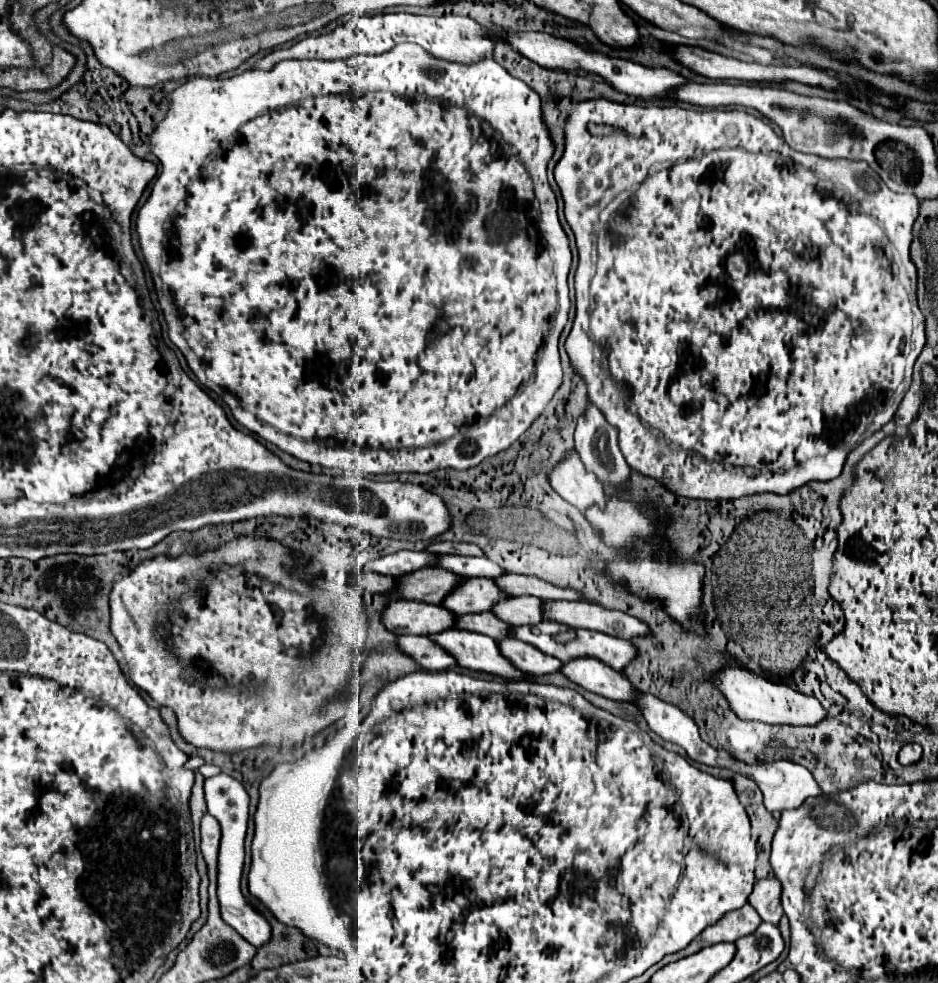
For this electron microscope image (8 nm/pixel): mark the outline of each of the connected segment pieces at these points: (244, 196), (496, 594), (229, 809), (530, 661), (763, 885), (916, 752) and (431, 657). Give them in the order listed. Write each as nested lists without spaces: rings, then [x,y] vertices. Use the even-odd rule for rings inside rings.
[[[398,44],[390,52],[378,54],[378,56],[366,56],[358,54],[348,60],[334,60],[334,62],[324,62],[324,60],[286,60],[278,62],[272,70],[248,70],[242,74],[236,74],[226,80],[212,80],[212,78],[190,78],[184,84],[180,84],[170,96],[170,110],[168,116],[160,122],[156,132],[152,134],[152,152],[158,156],[162,162],[162,174],[158,176],[156,184],[152,186],[152,194],[146,200],[146,204],[138,210],[138,220],[136,220],[136,230],[142,246],[142,254],[152,270],[158,270],[158,276],[162,284],[156,284],[158,298],[164,310],[164,316],[168,320],[168,332],[170,340],[184,352],[188,366],[192,372],[200,378],[200,382],[216,392],[232,410],[234,418],[246,426],[250,432],[256,432],[260,438],[276,444],[280,450],[306,460],[310,464],[320,464],[326,468],[336,468],[336,470],[360,470],[360,474],[390,474],[390,472],[432,472],[440,468],[454,468],[454,470],[466,470],[472,466],[478,466],[484,458],[494,456],[502,450],[506,450],[514,440],[518,440],[520,434],[528,430],[528,426],[540,416],[544,406],[550,402],[554,392],[562,386],[564,380],[564,370],[560,362],[558,349],[559,337],[568,322],[570,310],[569,287],[566,284],[566,276],[572,264],[572,254],[570,254],[570,240],[558,220],[556,212],[556,196],[552,188],[548,186],[546,180],[546,166],[548,160],[554,154],[554,146],[548,134],[548,128],[542,122],[542,110],[540,110],[540,96],[526,86],[522,80],[512,78],[496,60],[484,58],[478,64],[466,66],[466,64],[452,64],[446,60],[432,58],[426,54],[420,46],[416,44]],[[426,180],[432,180],[432,212],[426,206],[424,192],[426,192]],[[460,240],[474,240],[474,244],[466,246]]]
[[[464,578],[450,596],[442,602],[442,606],[450,608],[454,614],[468,612],[488,612],[492,604],[502,600],[506,594],[494,584],[490,578]]]
[[[220,772],[212,778],[206,778],[204,782],[204,798],[208,806],[208,814],[212,814],[220,828],[222,828],[222,840],[220,840],[220,852],[218,852],[218,900],[220,900],[220,912],[222,920],[232,926],[242,938],[246,938],[252,946],[260,948],[270,942],[272,932],[266,918],[262,918],[256,910],[252,910],[242,892],[240,892],[240,878],[244,868],[244,838],[246,838],[246,826],[248,826],[248,794],[244,786],[234,780],[232,776]]]
[[[506,638],[498,642],[498,646],[502,648],[502,656],[506,656],[506,660],[510,660],[520,672],[526,674],[534,674],[534,676],[550,674],[550,672],[558,672],[562,666],[562,662],[556,660],[554,656],[546,656],[538,648],[520,640]]]
[[[766,878],[766,880],[758,880],[754,884],[752,894],[748,896],[748,904],[754,906],[754,910],[758,912],[758,916],[764,922],[770,924],[778,924],[778,920],[782,918],[782,904],[780,904],[780,882],[776,878]]]
[[[904,744],[902,750],[900,750],[900,754],[898,754],[898,760],[904,766],[908,766],[908,764],[914,764],[916,760],[920,760],[920,756],[922,756],[920,744]]]
[[[398,636],[396,642],[400,652],[414,658],[424,670],[446,670],[456,666],[456,660],[428,636]]]

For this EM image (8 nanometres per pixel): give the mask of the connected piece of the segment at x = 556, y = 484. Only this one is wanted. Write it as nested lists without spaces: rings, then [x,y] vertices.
[[[574,448],[554,464],[552,472],[548,472],[548,480],[550,486],[580,512],[586,512],[586,508],[594,504],[604,506],[606,494],[602,484],[598,484],[594,472],[586,472],[586,466]]]

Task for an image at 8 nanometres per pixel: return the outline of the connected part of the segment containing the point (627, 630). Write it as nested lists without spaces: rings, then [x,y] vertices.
[[[544,600],[542,614],[548,622],[566,624],[572,628],[598,630],[624,640],[646,634],[646,624],[642,624],[640,620],[624,612],[606,610],[602,606],[582,600]]]

